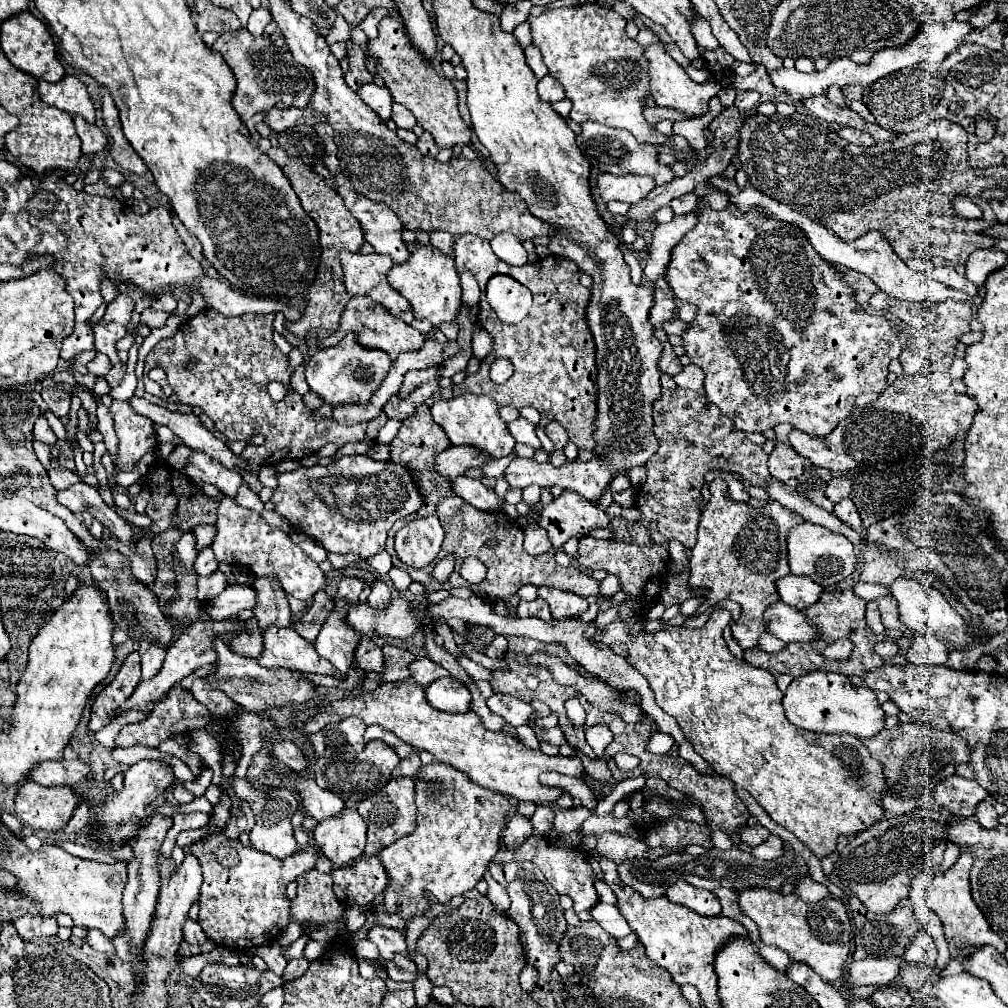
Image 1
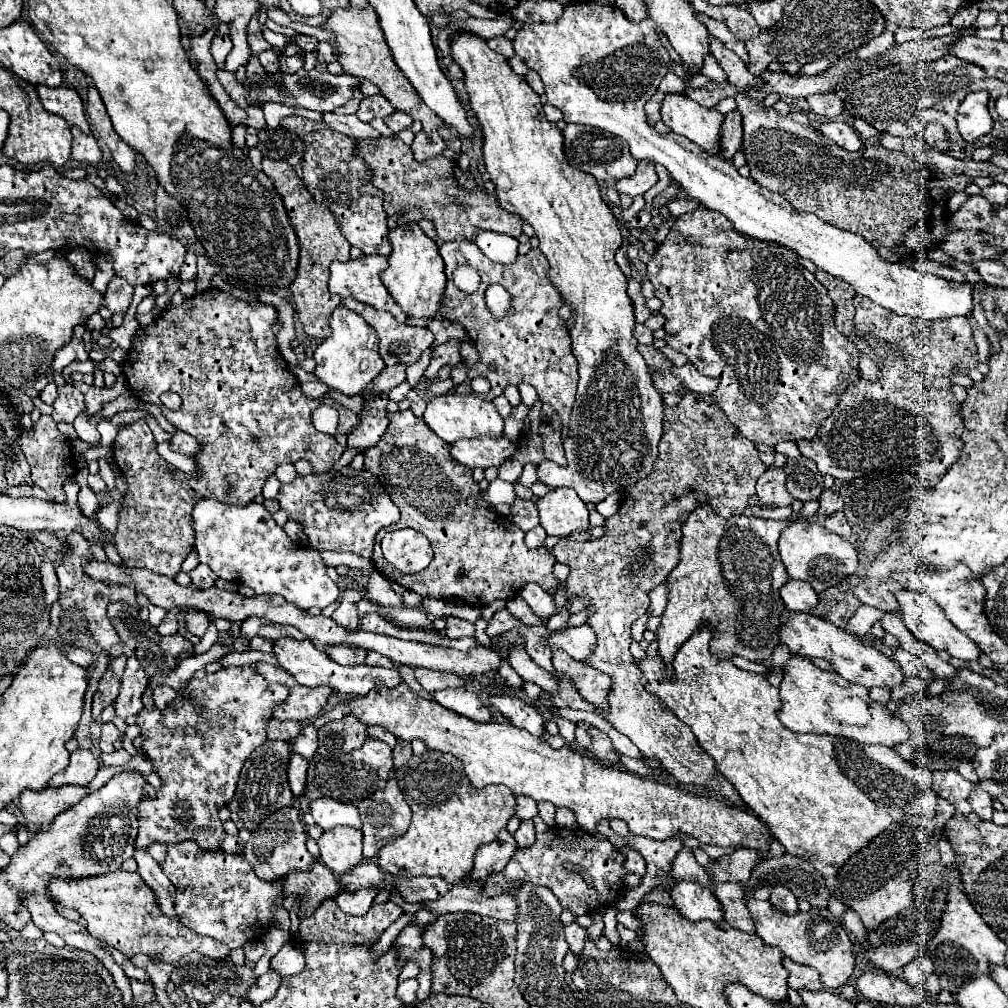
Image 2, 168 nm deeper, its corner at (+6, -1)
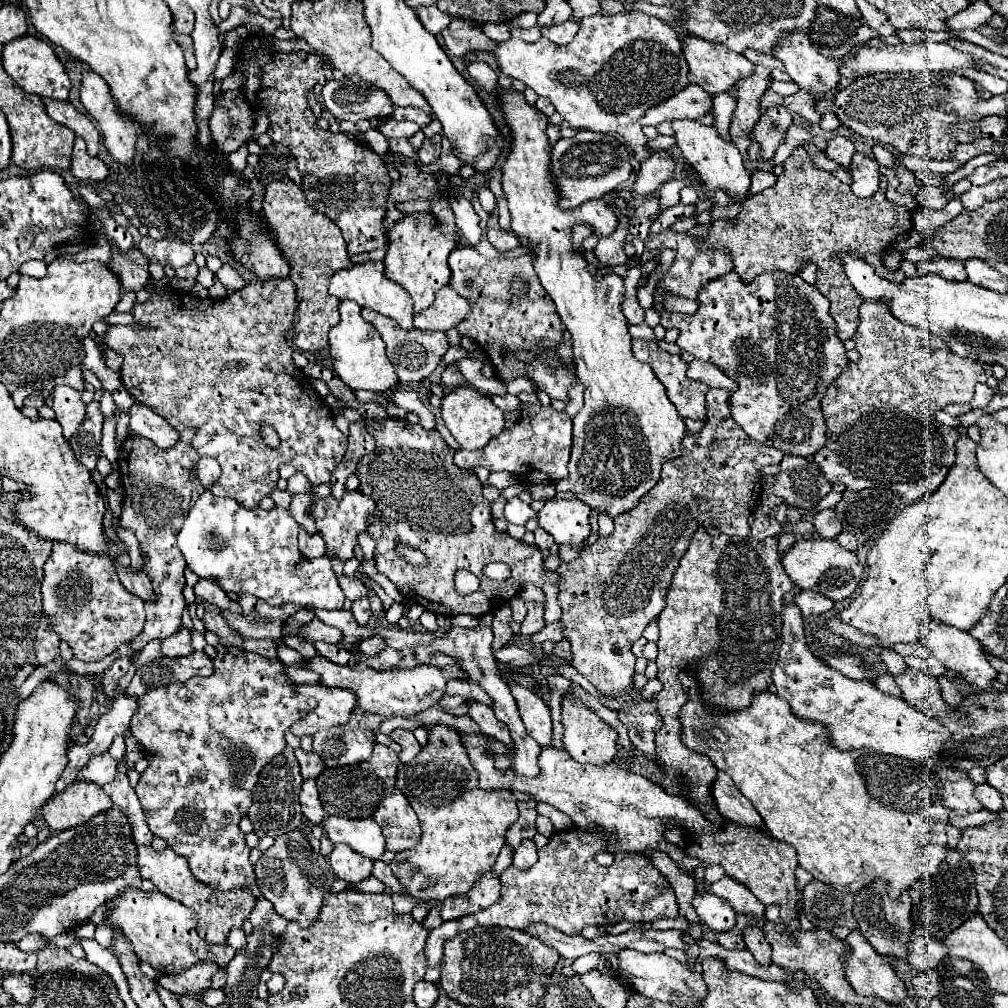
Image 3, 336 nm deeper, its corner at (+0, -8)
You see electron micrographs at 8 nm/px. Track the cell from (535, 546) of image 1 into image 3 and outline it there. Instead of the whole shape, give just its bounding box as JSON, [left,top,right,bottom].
[535,527,553,551]

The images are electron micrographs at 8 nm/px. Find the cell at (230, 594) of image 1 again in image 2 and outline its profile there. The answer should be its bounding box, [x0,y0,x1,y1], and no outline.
[185,610,209,638]

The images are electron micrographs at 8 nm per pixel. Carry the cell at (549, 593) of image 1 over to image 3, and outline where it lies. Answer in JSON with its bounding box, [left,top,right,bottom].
[521,601,543,637]

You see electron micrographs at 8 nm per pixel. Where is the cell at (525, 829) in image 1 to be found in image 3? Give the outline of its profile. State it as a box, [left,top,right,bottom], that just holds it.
[441,869,501,921]

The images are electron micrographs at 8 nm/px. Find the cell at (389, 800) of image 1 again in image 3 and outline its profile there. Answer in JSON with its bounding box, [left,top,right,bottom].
[373,789,419,853]

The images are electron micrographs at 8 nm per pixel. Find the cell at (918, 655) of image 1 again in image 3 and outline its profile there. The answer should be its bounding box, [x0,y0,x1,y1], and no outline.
[895,667,949,717]

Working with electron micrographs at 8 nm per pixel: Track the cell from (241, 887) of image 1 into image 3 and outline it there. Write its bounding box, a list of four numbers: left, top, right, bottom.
[137,847,257,943]

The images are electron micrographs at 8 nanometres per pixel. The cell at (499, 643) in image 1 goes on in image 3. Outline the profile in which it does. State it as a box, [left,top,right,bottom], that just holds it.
[359,635,387,655]

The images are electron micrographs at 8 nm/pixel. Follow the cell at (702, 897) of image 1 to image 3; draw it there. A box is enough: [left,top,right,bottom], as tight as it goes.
[693,895,737,931]

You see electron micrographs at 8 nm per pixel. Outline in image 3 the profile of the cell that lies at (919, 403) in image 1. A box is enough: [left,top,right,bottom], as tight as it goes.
[815,301,987,505]

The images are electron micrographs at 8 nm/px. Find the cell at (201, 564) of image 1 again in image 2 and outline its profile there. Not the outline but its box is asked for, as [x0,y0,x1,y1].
[189,564,217,590]

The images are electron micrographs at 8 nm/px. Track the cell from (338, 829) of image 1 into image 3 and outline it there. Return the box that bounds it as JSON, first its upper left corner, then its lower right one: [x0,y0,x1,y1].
[329,843,373,885]

